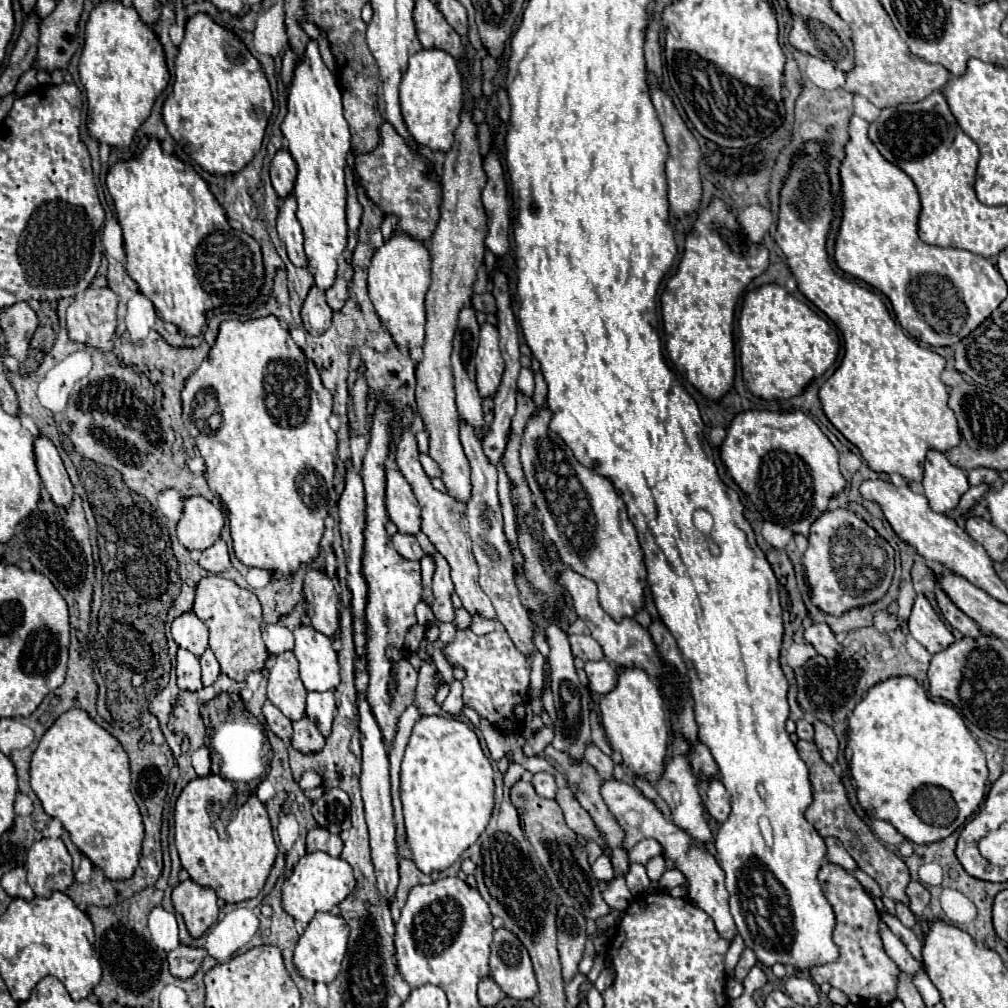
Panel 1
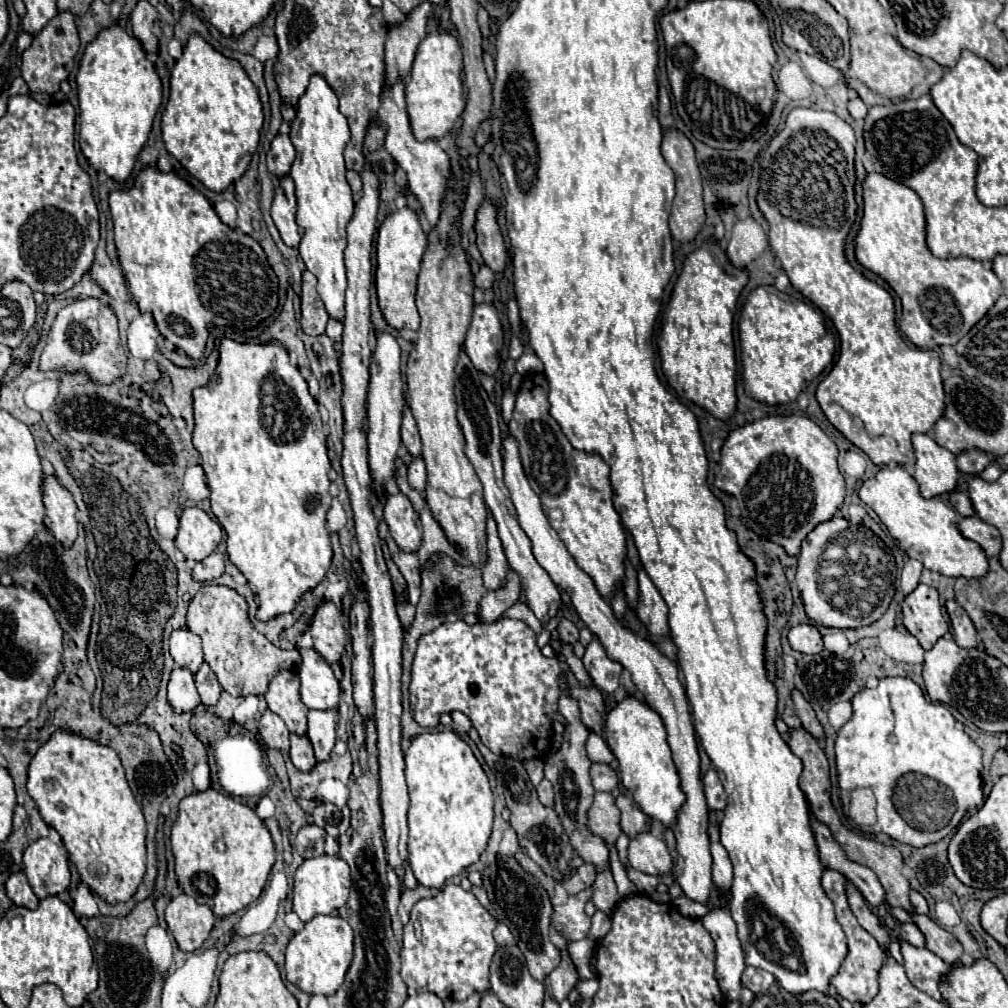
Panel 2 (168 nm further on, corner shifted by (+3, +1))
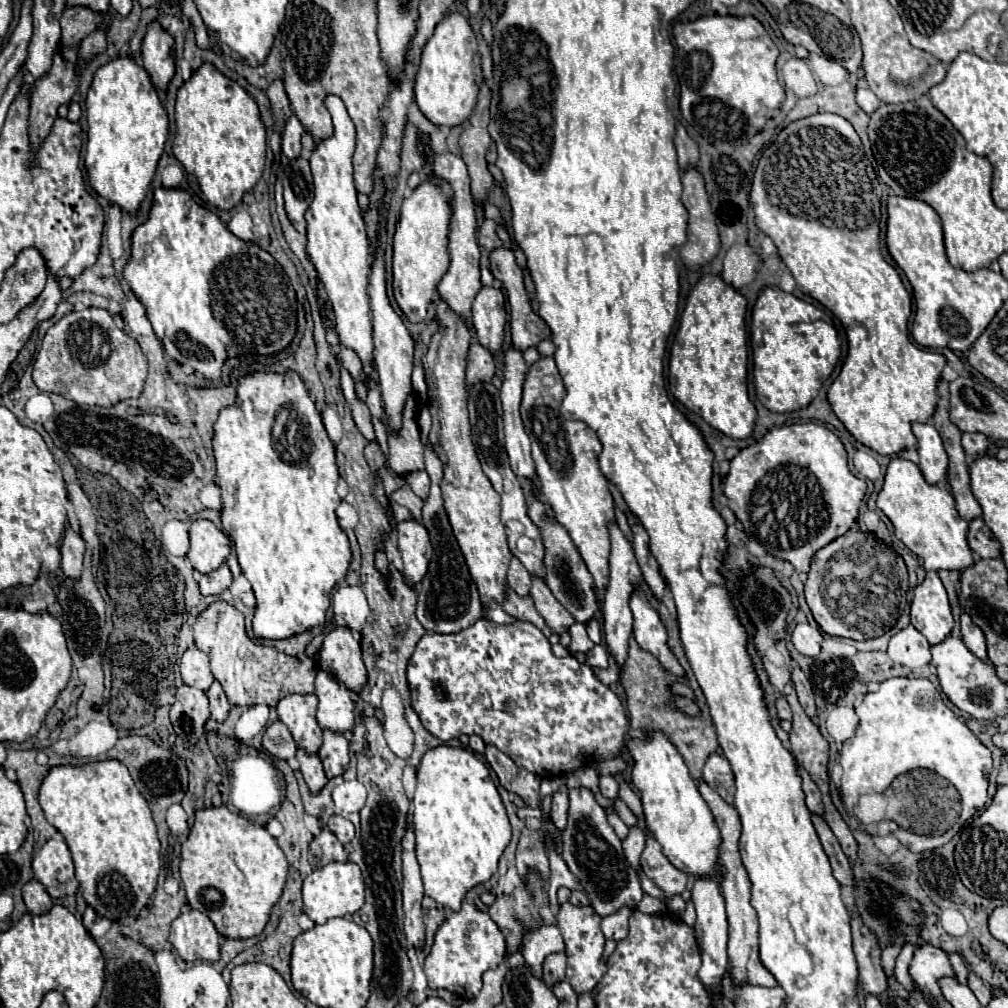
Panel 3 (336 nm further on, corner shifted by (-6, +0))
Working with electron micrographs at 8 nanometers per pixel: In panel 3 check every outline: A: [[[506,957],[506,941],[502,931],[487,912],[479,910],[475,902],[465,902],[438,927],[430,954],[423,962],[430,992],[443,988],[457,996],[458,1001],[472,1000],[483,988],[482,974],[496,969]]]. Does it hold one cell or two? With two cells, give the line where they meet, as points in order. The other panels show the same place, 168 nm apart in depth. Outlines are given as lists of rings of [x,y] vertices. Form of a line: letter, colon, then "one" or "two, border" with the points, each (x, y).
A: one

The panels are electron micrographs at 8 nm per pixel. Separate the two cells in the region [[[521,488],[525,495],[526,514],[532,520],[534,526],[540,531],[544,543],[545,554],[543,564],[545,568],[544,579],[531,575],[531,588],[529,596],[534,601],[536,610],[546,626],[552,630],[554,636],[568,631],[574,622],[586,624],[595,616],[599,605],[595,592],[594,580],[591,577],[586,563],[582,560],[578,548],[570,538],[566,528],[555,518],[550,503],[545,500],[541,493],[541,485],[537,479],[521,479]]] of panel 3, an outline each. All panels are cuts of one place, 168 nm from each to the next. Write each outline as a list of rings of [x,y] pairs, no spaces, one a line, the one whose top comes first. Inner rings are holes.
[[[523,478],[521,479],[521,488],[525,495],[526,514],[532,520],[534,526],[537,526],[544,543],[543,564],[545,575],[543,580],[548,585],[554,598],[568,610],[570,616],[576,622],[585,625],[589,620],[592,621],[592,617],[595,616],[599,608],[594,590],[594,580],[586,567],[586,563],[582,560],[582,555],[579,554],[578,548],[570,538],[570,533],[567,533],[566,528],[558,522],[550,503],[543,497],[539,481]]]
[[[531,575],[529,596],[532,597],[536,610],[538,610],[542,619],[546,622],[546,626],[552,630],[554,636],[558,637],[562,632],[568,631],[568,628],[574,624],[574,618],[572,618],[568,610],[554,598],[551,590],[542,578]]]

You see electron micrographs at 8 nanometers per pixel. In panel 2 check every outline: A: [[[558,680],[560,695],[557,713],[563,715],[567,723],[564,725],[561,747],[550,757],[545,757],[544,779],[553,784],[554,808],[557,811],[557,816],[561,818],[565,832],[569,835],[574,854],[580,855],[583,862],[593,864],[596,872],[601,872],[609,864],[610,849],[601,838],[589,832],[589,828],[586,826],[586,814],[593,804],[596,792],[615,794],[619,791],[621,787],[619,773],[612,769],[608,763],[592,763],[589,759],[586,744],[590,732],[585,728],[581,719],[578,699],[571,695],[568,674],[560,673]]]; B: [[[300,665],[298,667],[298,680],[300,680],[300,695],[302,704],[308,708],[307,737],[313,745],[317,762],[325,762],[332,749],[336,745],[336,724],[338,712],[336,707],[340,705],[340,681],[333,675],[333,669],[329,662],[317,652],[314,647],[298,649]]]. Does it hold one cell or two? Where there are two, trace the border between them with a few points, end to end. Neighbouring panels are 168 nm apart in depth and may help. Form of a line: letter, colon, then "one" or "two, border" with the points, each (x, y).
A: two, border (592, 763), (589, 767), (589, 778), (595, 792)
B: two, border (335, 708), (311, 708), (308, 710)

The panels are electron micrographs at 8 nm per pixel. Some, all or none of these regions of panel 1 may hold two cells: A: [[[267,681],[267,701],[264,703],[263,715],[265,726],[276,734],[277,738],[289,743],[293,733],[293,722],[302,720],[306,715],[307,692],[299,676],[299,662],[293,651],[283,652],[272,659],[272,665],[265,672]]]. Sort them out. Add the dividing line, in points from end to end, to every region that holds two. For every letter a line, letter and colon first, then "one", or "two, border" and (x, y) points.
A: two, border (267, 701), (271, 701), (292, 722)

